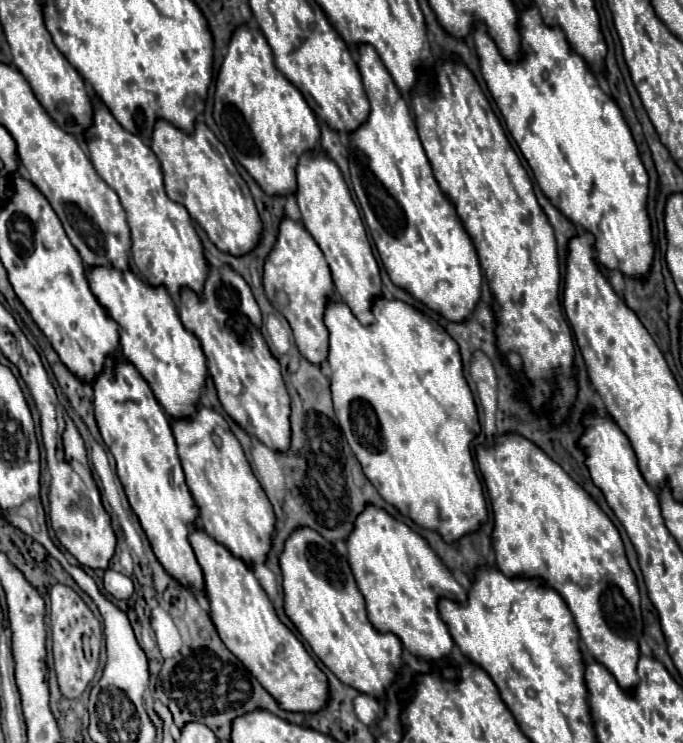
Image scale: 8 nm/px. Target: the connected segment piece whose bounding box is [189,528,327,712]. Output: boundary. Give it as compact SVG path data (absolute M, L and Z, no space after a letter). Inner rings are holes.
M203 528L189 534L195 558L203 570L209 616L225 646L259 678L261 686L291 712L317 712L327 702L327 676L317 668L301 640L277 618L271 600L253 576L253 570Z

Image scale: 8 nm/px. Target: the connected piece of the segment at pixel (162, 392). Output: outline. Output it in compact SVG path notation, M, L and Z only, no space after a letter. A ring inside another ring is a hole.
M91 266L87 268L87 280L91 292L119 324L121 354L149 382L157 402L171 418L191 416L199 404L207 366L197 336L183 326L167 290L163 286L149 286L137 272L117 270L115 266Z

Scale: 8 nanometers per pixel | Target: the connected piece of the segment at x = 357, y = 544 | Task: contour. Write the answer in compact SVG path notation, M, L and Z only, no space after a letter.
M367 502L363 514L355 518L355 530L351 530L345 546L371 624L381 632L393 632L411 654L433 664L447 664L453 640L445 622L439 618L437 600L451 598L465 602L467 592L433 552L429 542L401 520Z

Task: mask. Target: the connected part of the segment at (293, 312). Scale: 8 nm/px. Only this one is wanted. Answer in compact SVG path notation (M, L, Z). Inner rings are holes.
M285 216L279 222L275 246L265 258L263 286L271 306L287 318L299 352L313 364L323 362L329 350L327 328L323 324L323 310L327 298L333 294L333 280L317 242L311 238L311 234L301 222L295 222L289 216Z

